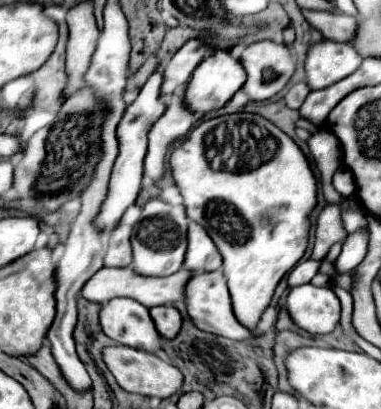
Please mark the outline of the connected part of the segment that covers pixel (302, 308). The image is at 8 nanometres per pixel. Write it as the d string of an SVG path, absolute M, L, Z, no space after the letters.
M313 284L291 288L287 296L287 310L291 320L313 336L333 332L341 318L341 304L335 292Z

